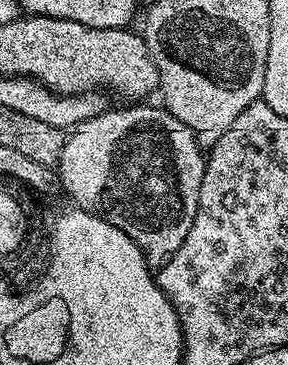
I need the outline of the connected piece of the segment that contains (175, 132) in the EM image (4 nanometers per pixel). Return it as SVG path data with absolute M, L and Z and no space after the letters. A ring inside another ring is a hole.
M132 103L129 109L109 108L71 130L62 147L58 181L72 196L71 204L75 208L85 209L121 229L140 248L148 268L159 271L174 259L178 247L182 247L182 239L190 231L190 223L194 223L206 153L186 123L178 123L167 109L155 109L148 104L152 103Z

